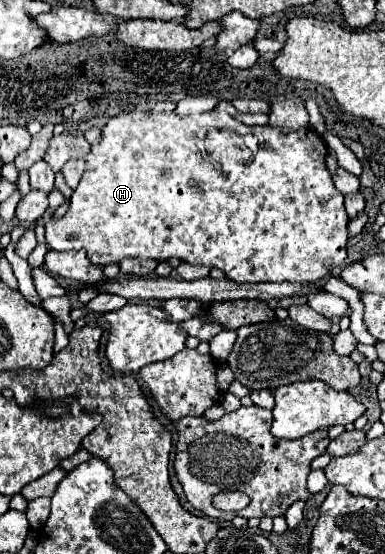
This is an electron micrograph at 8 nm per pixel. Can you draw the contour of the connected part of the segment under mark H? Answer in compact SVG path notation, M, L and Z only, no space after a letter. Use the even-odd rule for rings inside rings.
M128 111L108 119L102 127L102 137L86 155L84 175L70 197L66 215L46 221L46 243L56 251L84 249L96 265L126 257L156 261L178 257L190 265L218 267L236 283L316 283L344 263L350 221L344 211L344 195L334 187L326 169L326 155L328 147L322 135L310 127L282 133L268 125L246 127L220 111L186 117ZM216 129L258 137L258 153L250 150L252 159L246 163L212 161L202 139Z

